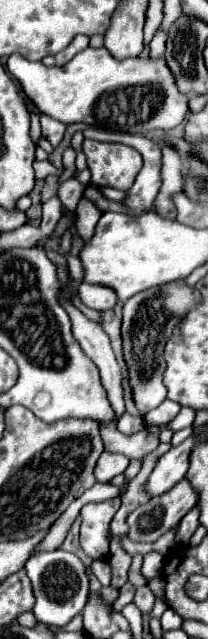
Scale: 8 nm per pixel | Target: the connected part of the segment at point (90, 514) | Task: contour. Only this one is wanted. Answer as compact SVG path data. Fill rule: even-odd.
M109 499L103 503L89 503L81 509L81 519L83 523L80 526L79 543L85 553L93 559L105 559L109 551L109 523L113 515L117 513L121 505L121 499Z

